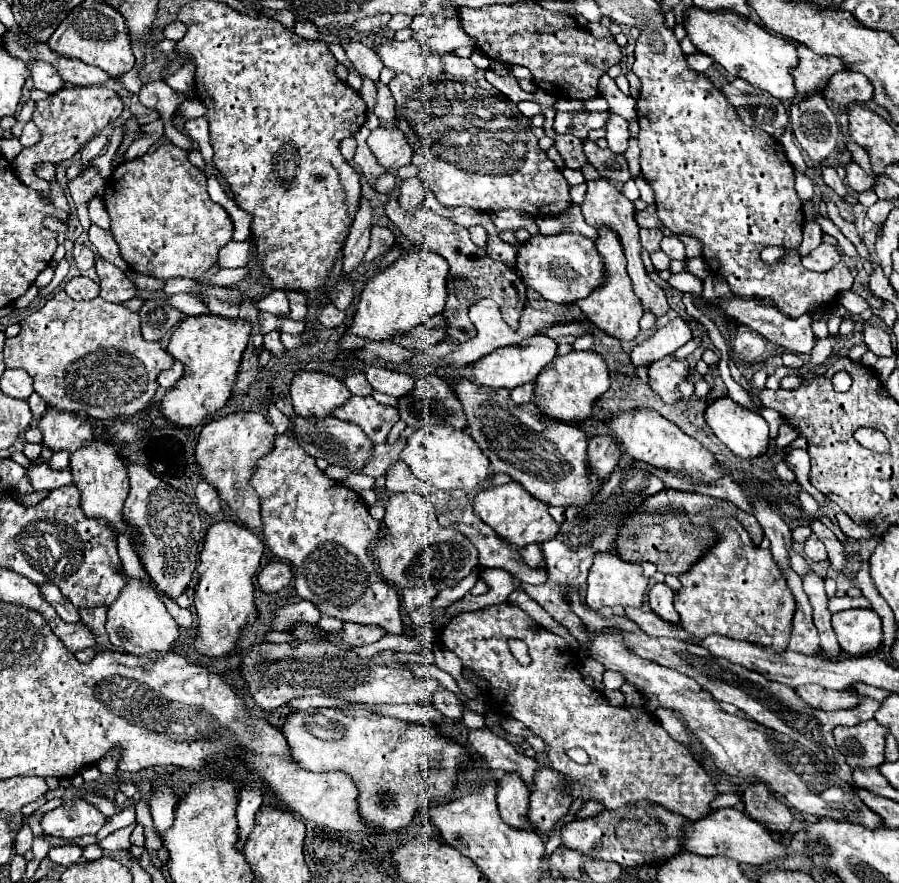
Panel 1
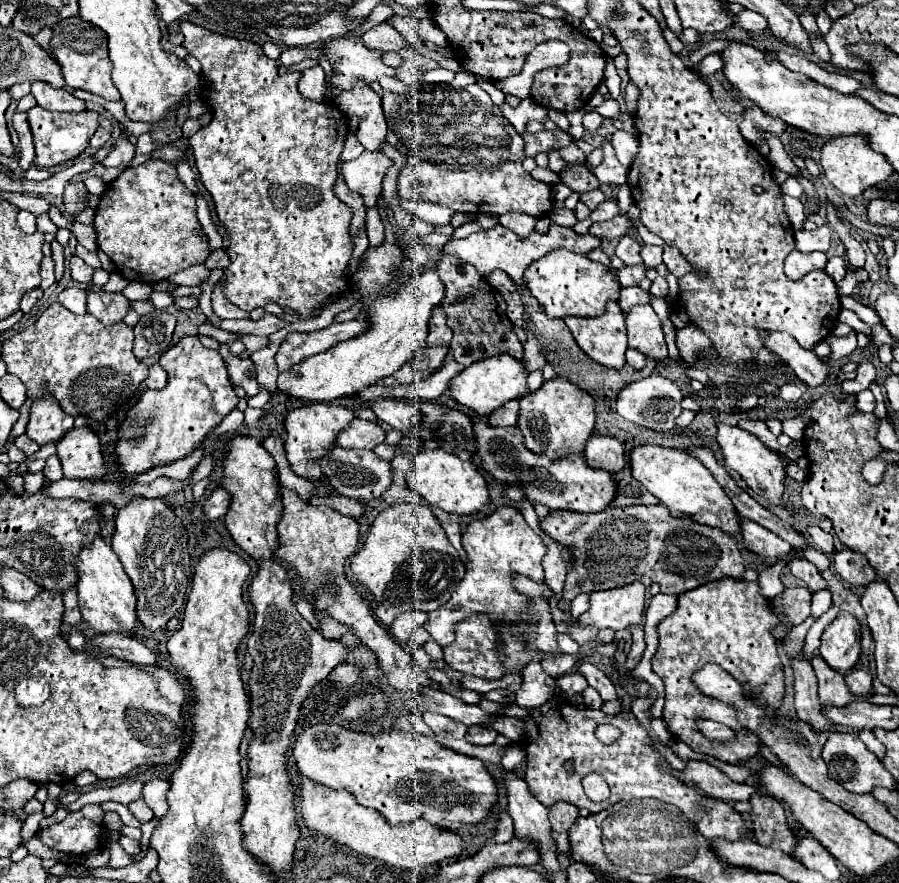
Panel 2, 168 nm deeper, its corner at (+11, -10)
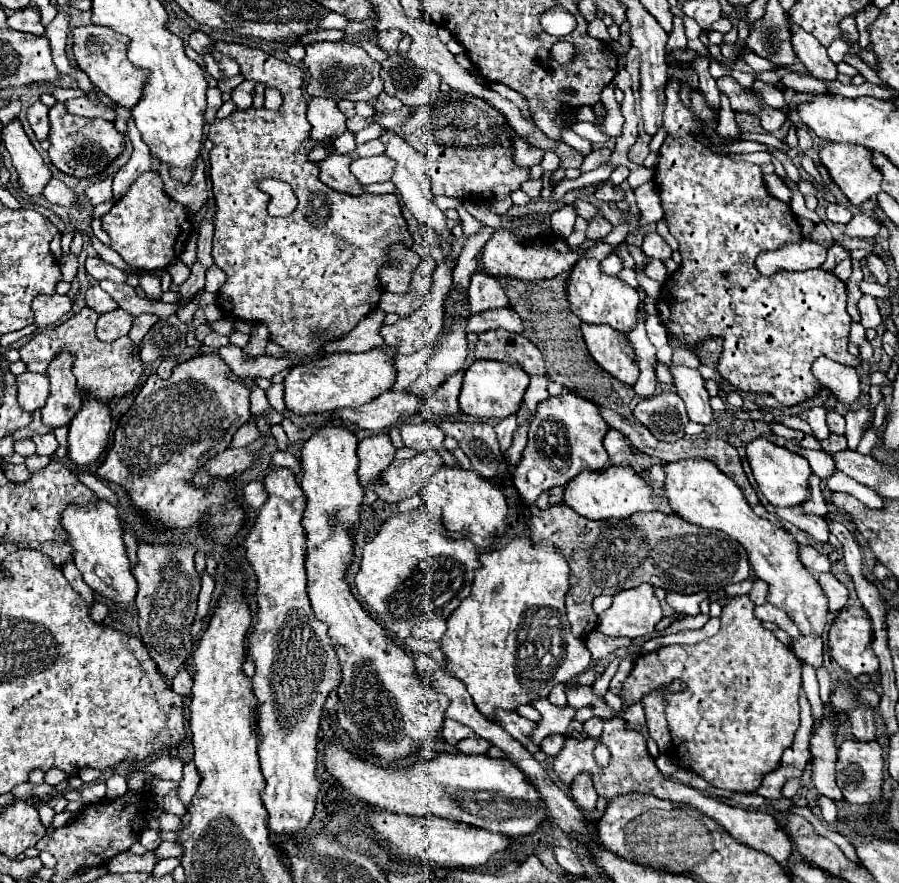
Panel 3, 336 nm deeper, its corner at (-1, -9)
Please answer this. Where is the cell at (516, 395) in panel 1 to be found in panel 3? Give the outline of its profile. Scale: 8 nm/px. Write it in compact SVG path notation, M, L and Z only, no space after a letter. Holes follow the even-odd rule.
M510 415L508 419L502 419L494 425L494 431L498 435L498 441L500 441L500 449L502 453L508 451L508 447L512 445L512 435L514 435L514 429L518 427L516 423L516 415Z

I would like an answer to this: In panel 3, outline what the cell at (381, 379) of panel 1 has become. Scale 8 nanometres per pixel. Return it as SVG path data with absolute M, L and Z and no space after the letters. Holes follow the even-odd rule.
M422 419L416 423L404 423L400 425L400 433L404 439L404 445L410 449L416 449L418 453L422 451L442 451L444 445L444 433L436 425L430 425Z

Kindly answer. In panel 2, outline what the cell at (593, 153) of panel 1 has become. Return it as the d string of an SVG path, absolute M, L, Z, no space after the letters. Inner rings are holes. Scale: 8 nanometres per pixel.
M568 144L566 148L560 148L560 156L564 162L570 162L570 164L582 164L584 162L584 152L576 144Z

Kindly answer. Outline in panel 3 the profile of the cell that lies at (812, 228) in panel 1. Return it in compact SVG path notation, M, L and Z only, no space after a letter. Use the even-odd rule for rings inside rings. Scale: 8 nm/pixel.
M854 215L852 221L846 225L846 235L860 237L860 239L876 239L880 233L880 223L872 215Z

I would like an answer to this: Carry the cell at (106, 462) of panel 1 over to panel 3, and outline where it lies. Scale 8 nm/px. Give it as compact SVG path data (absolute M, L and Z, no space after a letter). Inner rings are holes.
M96 399L84 401L68 425L68 457L80 467L98 461L108 445L110 427L110 407Z

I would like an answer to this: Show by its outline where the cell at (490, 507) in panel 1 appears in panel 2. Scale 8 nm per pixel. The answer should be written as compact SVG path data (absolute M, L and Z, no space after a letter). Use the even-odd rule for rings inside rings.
M500 506L494 512L472 520L462 534L462 544L468 552L466 576L458 584L452 598L428 614L428 622L424 626L430 636L440 646L446 646L454 640L456 622L466 620L474 612L486 612L490 614L492 622L498 624L500 650L508 656L506 668L510 672L514 672L514 668L522 670L528 666L534 650L542 650L542 660L562 654L556 644L556 628L548 604L544 604L544 600L528 600L526 596L518 594L510 582L512 572L524 574L536 582L544 582L542 558L546 554L546 546L526 524L522 512L512 506Z

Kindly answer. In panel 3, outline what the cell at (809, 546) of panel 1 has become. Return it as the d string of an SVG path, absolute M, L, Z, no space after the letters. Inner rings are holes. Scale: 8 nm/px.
M822 573L818 581L820 581L822 591L824 591L826 597L828 597L828 607L830 607L830 611L832 611L832 613L842 611L842 609L846 607L846 603L848 603L848 589L846 589L832 573Z

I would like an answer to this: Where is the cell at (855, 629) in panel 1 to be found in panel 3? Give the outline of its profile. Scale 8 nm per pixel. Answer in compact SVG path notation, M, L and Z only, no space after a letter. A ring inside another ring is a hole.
M846 607L844 611L840 611L836 615L836 619L832 621L832 627L828 631L828 647L830 647L830 655L838 661L840 667L848 669L854 677L868 673L874 675L878 673L878 657L872 651L872 621L866 613L866 609L856 609L856 607Z

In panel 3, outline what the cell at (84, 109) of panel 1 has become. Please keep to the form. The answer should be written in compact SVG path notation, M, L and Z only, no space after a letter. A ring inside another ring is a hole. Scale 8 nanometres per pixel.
M56 103L50 109L48 117L50 117L48 157L66 175L78 179L102 175L104 169L124 151L124 137L116 131L114 123L108 123L104 119L86 119L86 117L70 115L64 103Z

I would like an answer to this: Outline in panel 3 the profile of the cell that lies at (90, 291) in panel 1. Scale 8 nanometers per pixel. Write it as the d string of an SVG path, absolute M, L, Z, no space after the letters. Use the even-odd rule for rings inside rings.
M92 285L86 291L86 305L90 309L94 309L96 313L108 313L108 311L118 309L118 303L106 291L102 291L98 285Z

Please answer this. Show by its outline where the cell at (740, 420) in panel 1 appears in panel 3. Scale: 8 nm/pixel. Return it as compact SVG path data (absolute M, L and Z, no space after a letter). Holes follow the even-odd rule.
M758 437L758 439L750 441L746 447L746 455L748 455L750 467L754 471L754 479L758 481L758 487L760 487L762 495L770 501L770 505L794 507L794 505L802 505L804 501L810 499L808 479L812 475L812 469L804 457L770 443L766 437Z

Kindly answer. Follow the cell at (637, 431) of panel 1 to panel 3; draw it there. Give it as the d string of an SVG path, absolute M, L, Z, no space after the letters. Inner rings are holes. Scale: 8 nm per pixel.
M684 459L680 463L666 465L664 493L668 495L676 515L680 515L684 521L706 529L724 531L746 549L756 577L768 583L768 603L786 611L802 635L824 633L828 623L828 601L816 577L800 561L800 545L786 529L758 517L728 475L724 475L716 465L708 461Z

